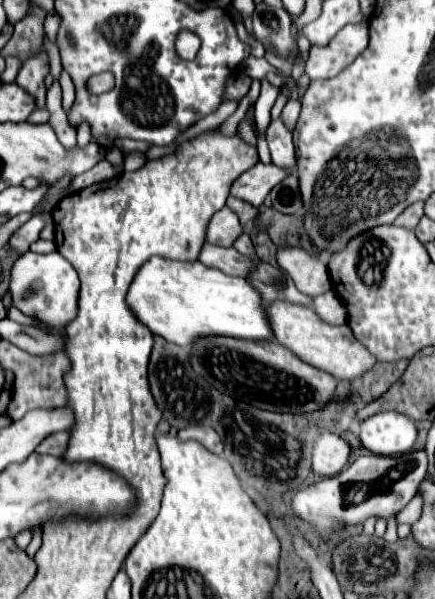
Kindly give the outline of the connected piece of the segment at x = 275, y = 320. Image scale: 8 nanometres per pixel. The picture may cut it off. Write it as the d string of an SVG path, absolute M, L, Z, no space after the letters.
M275 301L275 303L263 303L263 307L267 311L273 337L283 347L291 349L301 361L315 365L317 369L327 371L337 379L355 379L355 375L363 375L363 371L369 371L373 367L375 357L367 351L367 347L363 347L355 339L353 331L347 325L341 327L329 325L323 319L319 319L319 315L311 307L297 303Z

